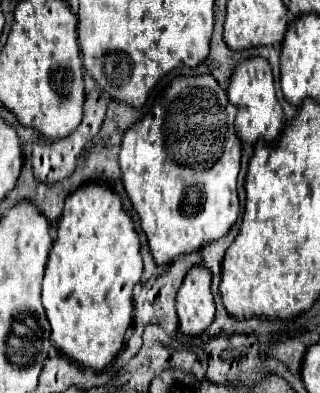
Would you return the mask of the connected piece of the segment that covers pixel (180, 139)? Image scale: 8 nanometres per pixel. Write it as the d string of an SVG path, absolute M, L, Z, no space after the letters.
M201 74L201 76L179 76L169 88L167 92L161 96L161 100L151 108L151 112L135 122L133 126L129 126L123 134L123 144L121 144L121 152L119 152L119 166L123 172L123 186L125 192L133 204L133 208L137 210L139 218L141 218L141 228L147 234L149 240L149 248L153 254L153 260L157 264L171 264L175 258L179 258L185 252L193 252L193 250L201 250L201 246L219 240L221 236L225 236L229 232L229 228L235 224L237 216L239 216L239 198L237 198L237 176L239 176L239 168L241 168L241 140L237 136L235 130L235 116L237 116L237 108L229 104L227 100L227 92L219 86L219 82L209 76L209 74Z

